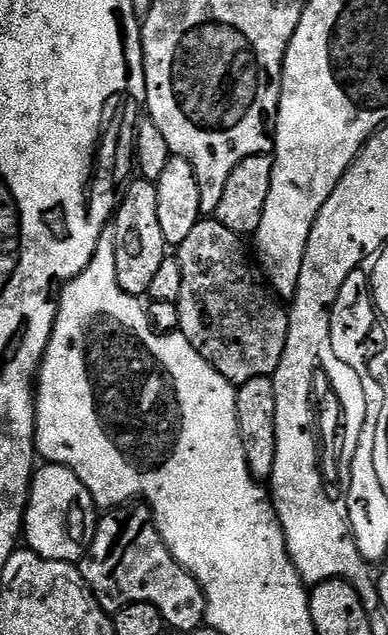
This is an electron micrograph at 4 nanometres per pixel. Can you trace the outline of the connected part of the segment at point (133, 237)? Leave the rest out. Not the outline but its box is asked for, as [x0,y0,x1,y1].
[113,177,169,296]

